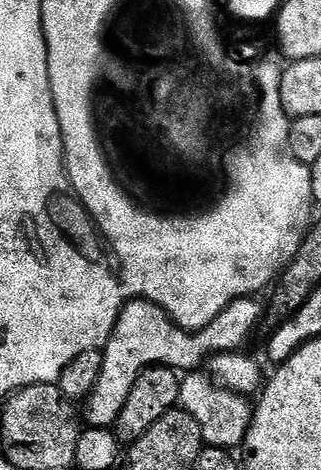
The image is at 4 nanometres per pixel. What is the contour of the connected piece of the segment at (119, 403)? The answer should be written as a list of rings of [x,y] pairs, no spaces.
[[[254,296],[236,299],[207,327],[194,331],[179,327],[158,304],[150,300],[129,302],[122,308],[113,334],[103,349],[100,378],[86,399],[88,410],[84,412],[84,418],[87,425],[95,428],[113,427],[116,418],[123,412],[124,402],[131,394],[136,378],[146,368],[161,366],[177,372],[197,371],[217,354],[241,351],[265,317],[265,305],[257,300]]]

